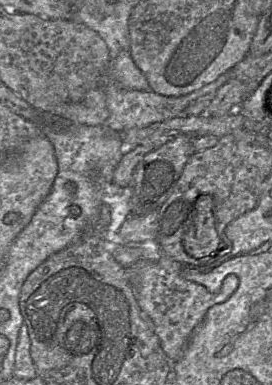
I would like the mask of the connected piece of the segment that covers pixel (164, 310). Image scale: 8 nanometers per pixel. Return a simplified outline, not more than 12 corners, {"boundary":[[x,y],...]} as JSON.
{"boundary":[[162,255],[126,268],[138,305],[172,363],[220,292],[183,279]]}

